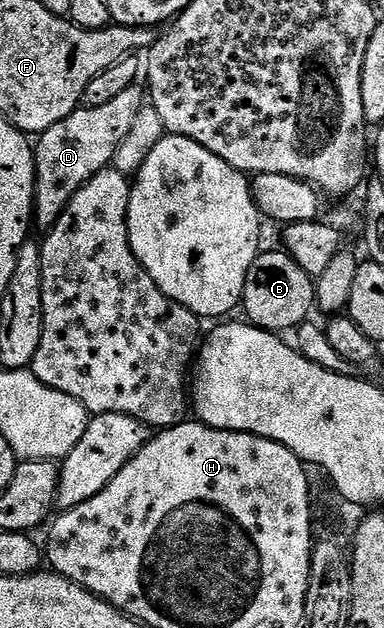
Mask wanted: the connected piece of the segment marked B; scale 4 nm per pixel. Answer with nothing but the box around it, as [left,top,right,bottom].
[241,250,315,333]

